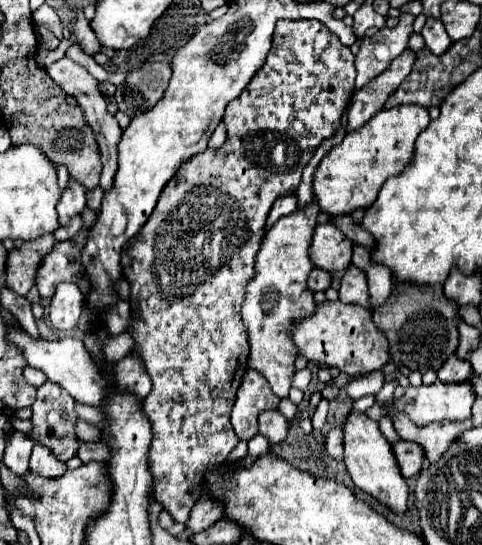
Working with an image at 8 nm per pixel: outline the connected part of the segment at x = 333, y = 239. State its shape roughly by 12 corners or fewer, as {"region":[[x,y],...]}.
{"region":[[317,224],[309,258],[329,274],[351,264],[353,242]]}

